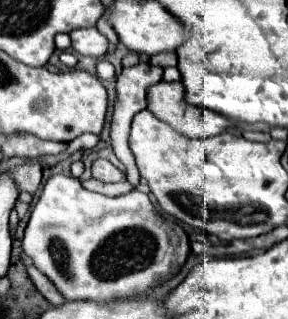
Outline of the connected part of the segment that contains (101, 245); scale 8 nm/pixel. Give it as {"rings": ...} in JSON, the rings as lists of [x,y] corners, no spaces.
{"rings":[[[52,175],[44,185],[38,203],[32,209],[32,219],[26,225],[22,249],[32,259],[32,263],[54,283],[54,287],[66,301],[106,303],[118,297],[126,299],[142,295],[150,287],[156,287],[158,283],[176,275],[186,263],[190,243],[184,229],[174,221],[164,219],[154,209],[148,195],[140,193],[138,189],[132,189],[130,193],[120,197],[106,197],[82,189],[82,183],[74,177]]]}

